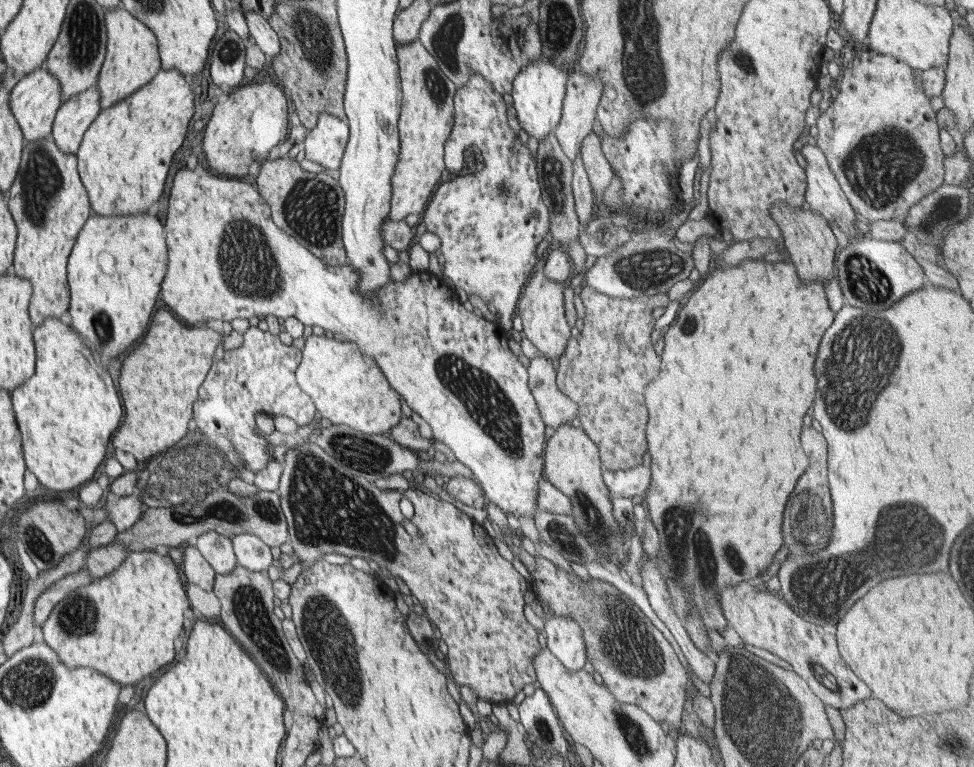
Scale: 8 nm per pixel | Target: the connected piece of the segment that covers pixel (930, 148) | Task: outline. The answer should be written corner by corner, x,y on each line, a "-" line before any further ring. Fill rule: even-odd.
863,49
856,51
843,60
842,71
838,79
837,86
840,85
840,92
834,92
834,98
830,102
828,109
820,113
816,127
814,127
814,136
816,146
825,154
829,164
829,169
835,174
839,185
856,212
866,217
869,221
892,220
894,218
904,218
907,212
922,198
934,192
940,185
944,184
945,162
946,158
940,147
939,127
936,123
936,111
930,105
930,97
916,84
916,69
906,64
904,60
897,60
895,57
880,54
873,50

